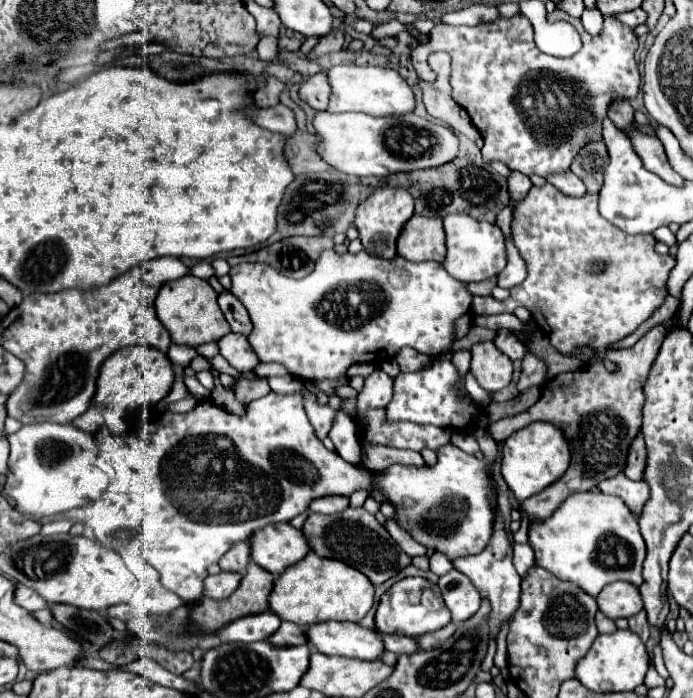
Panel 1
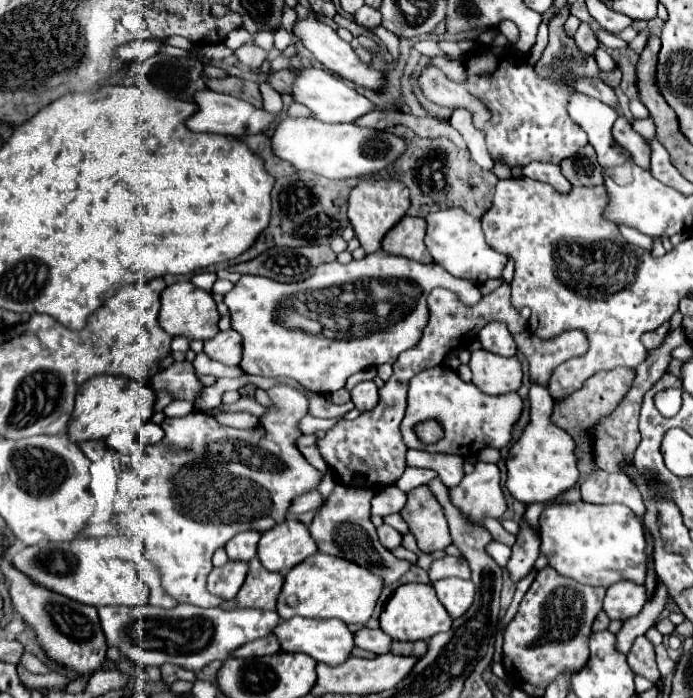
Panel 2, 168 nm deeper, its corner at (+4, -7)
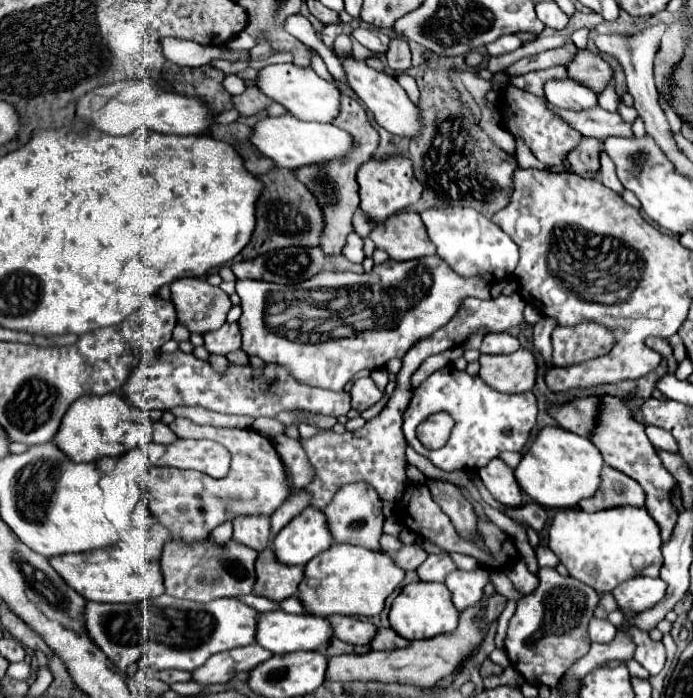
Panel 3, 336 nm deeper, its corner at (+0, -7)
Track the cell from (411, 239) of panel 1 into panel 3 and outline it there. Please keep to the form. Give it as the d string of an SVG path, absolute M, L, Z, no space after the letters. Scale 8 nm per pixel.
M399 213L399 217L391 217L391 221L377 225L369 237L377 249L387 251L395 261L409 261L437 253L419 213Z

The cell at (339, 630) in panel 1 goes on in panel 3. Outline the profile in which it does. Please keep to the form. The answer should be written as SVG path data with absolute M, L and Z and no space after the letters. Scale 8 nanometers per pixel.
M283 611L261 613L255 643L263 645L271 653L293 653L293 651L323 651L329 647L333 639L333 625L329 619L311 617L311 615L289 615Z

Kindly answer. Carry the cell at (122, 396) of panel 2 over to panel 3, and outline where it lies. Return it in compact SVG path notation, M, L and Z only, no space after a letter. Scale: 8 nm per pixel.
M105 393L101 397L79 397L71 409L65 413L59 433L55 435L55 445L67 453L73 461L97 461L103 455L123 455L125 451L137 447L137 435L147 429L147 439L151 435L149 415L135 409L121 393Z

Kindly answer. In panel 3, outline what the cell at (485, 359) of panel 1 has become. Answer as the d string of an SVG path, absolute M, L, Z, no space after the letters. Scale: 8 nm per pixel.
M519 349L511 355L481 355L479 377L495 391L523 393L535 385L537 365L535 357L527 349Z

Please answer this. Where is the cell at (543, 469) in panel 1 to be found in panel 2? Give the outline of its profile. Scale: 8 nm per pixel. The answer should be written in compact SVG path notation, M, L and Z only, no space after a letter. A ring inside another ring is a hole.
M533 383L528 393L530 402L530 421L519 441L511 447L507 457L507 489L523 503L545 503L561 493L569 491L579 481L575 439L551 421L553 397L545 385ZM537 499L537 501L535 501Z

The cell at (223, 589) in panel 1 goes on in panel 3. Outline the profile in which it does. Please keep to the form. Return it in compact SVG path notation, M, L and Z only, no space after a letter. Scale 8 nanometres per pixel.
M213 539L195 545L183 545L181 541L169 541L161 555L161 573L165 579L165 593L175 599L189 599L197 603L209 603L219 597L247 595L255 583L255 559L257 553L233 539L227 545L217 545Z

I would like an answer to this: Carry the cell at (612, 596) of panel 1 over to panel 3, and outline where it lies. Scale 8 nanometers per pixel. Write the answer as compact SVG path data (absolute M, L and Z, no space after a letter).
M633 577L631 581L623 581L623 585L613 589L613 597L621 611L641 613L651 609L665 595L665 583L661 579L649 577Z

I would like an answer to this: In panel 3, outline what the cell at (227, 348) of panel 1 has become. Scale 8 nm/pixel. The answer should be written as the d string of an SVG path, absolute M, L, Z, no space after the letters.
M225 323L215 333L205 333L203 339L205 339L205 349L215 355L229 355L241 349L241 335L237 323Z

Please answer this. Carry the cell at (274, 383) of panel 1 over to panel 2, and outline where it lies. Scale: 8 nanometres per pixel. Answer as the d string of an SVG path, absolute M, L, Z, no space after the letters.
M199 353L193 361L197 375L215 375L215 377L239 377L243 371L239 367L227 367L223 363L211 361L205 353Z

